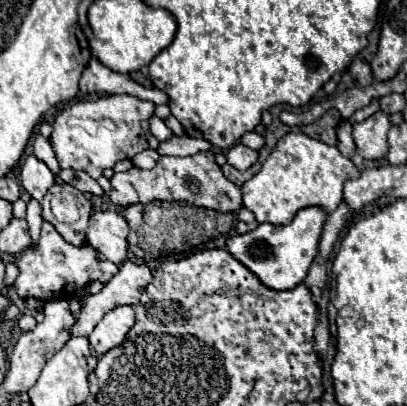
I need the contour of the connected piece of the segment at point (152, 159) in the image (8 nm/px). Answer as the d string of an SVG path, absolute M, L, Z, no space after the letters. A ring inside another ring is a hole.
M143 150L133 158L133 164L139 168L151 168L159 160L159 154L155 150Z

